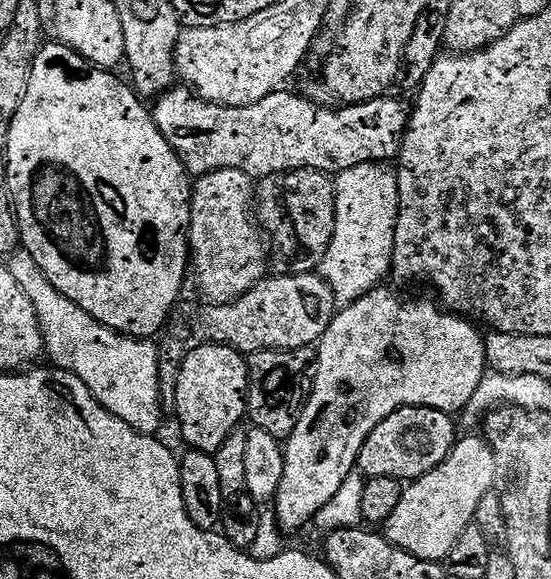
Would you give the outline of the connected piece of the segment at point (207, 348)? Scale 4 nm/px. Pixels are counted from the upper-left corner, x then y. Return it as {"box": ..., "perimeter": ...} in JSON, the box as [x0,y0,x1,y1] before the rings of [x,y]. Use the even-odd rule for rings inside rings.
{"box":[174,342,248,454],"perimeter":[[[204,342],[201,345],[193,352],[191,349],[181,362],[174,408],[187,447],[215,454],[245,419],[248,410],[248,362],[227,344]]]}

